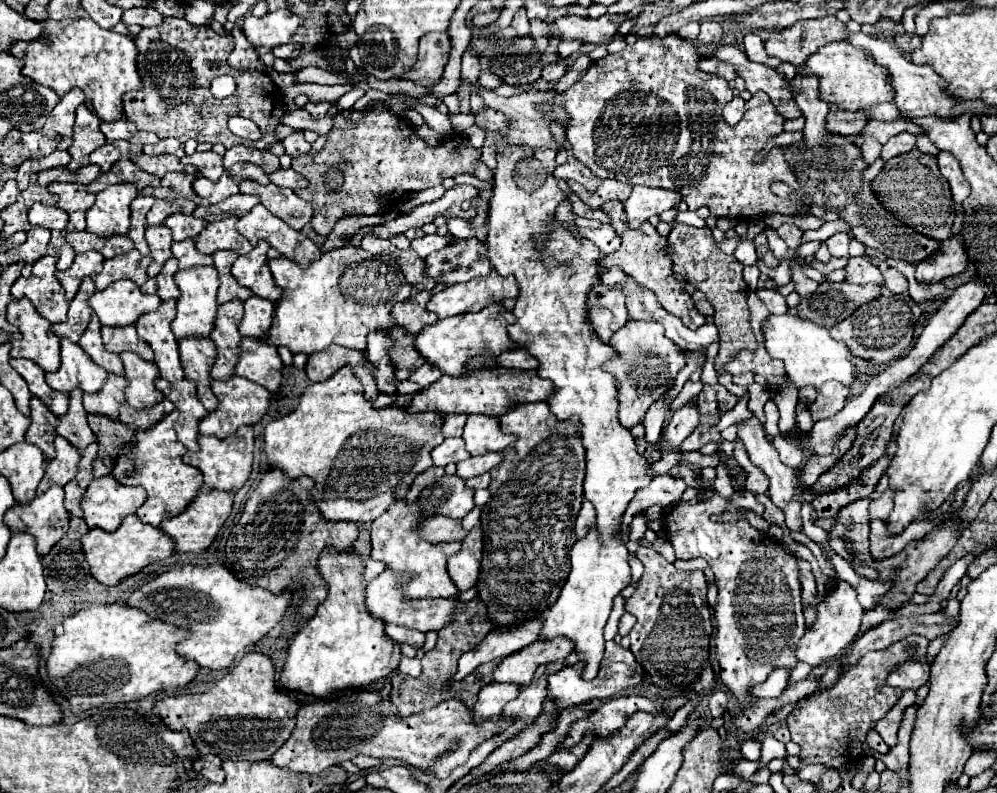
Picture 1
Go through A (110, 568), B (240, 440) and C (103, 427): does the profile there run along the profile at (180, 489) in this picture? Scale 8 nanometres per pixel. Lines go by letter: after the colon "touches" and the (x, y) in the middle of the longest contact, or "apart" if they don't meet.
A: touches (145, 522)
B: touches (194, 466)
C: touches (120, 451)

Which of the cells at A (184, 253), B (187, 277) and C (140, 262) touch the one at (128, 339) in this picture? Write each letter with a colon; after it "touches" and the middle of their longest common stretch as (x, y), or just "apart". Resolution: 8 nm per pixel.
A: apart
B: apart
C: apart

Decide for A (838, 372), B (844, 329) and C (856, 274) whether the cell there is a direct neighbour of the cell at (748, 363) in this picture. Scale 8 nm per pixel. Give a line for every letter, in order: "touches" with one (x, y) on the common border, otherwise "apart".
A: touches (777, 359)
B: apart
C: apart

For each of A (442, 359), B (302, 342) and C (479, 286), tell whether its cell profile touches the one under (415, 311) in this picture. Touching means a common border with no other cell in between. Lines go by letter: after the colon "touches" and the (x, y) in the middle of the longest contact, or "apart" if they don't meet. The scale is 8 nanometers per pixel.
A: touches (426, 327)
B: touches (393, 308)
C: touches (430, 311)

